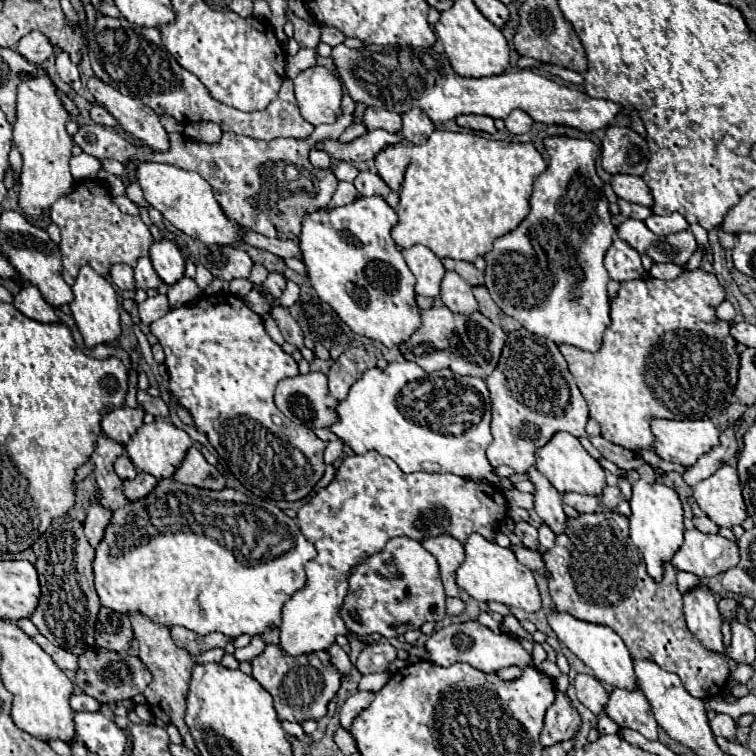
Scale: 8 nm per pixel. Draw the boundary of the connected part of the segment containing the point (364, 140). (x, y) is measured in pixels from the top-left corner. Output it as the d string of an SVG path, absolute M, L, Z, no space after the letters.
M378 129L378 131L368 131L366 135L358 137L352 143L346 143L346 145L342 145L340 141L322 141L316 145L316 149L326 151L336 161L350 163L350 161L370 161L388 145L398 145L398 143L402 143L400 135Z

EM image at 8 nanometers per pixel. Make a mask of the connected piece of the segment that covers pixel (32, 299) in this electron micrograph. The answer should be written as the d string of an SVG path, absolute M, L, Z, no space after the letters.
M30 285L24 287L16 297L14 297L14 307L18 311L22 311L26 317L40 321L40 323L60 323L60 319L56 317L54 309L44 301L42 293Z

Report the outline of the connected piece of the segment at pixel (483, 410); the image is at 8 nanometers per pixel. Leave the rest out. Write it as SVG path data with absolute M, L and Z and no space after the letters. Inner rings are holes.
M412 361L390 363L386 369L368 369L350 389L348 397L338 403L336 413L340 417L330 429L352 447L354 453L362 455L370 449L384 457L390 457L404 473L454 473L468 477L476 483L490 483L500 487L500 477L494 473L484 451L492 443L490 435L490 395L488 387L478 377L454 375L450 369L426 373Z

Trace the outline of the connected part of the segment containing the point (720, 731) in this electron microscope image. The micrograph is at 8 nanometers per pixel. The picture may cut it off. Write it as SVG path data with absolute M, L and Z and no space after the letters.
M716 715L710 721L710 727L716 737L724 737L728 741L736 741L736 725L730 715Z

